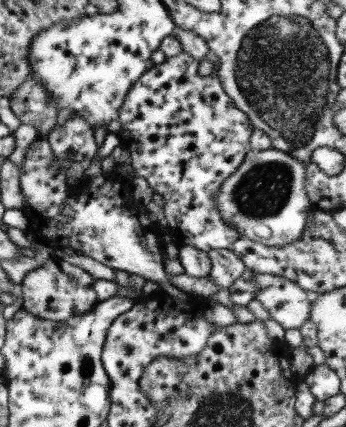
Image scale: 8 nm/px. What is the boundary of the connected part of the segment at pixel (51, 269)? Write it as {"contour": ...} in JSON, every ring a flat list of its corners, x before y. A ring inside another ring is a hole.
{"contour":[[62,259,47,260,43,266,29,271,21,281,22,308,41,319,51,321,63,321,85,313,98,303,92,286,94,280,89,272]]}

